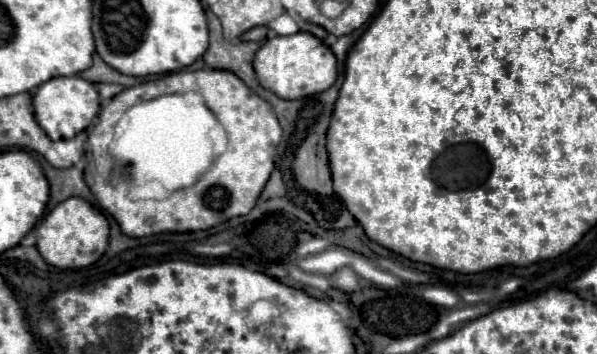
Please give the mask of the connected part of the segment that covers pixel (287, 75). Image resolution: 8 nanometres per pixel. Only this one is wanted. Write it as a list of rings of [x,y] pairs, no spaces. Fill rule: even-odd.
[[[309,32],[269,38],[255,54],[253,68],[259,84],[283,100],[299,100],[331,88],[337,80],[337,60],[329,46]]]

